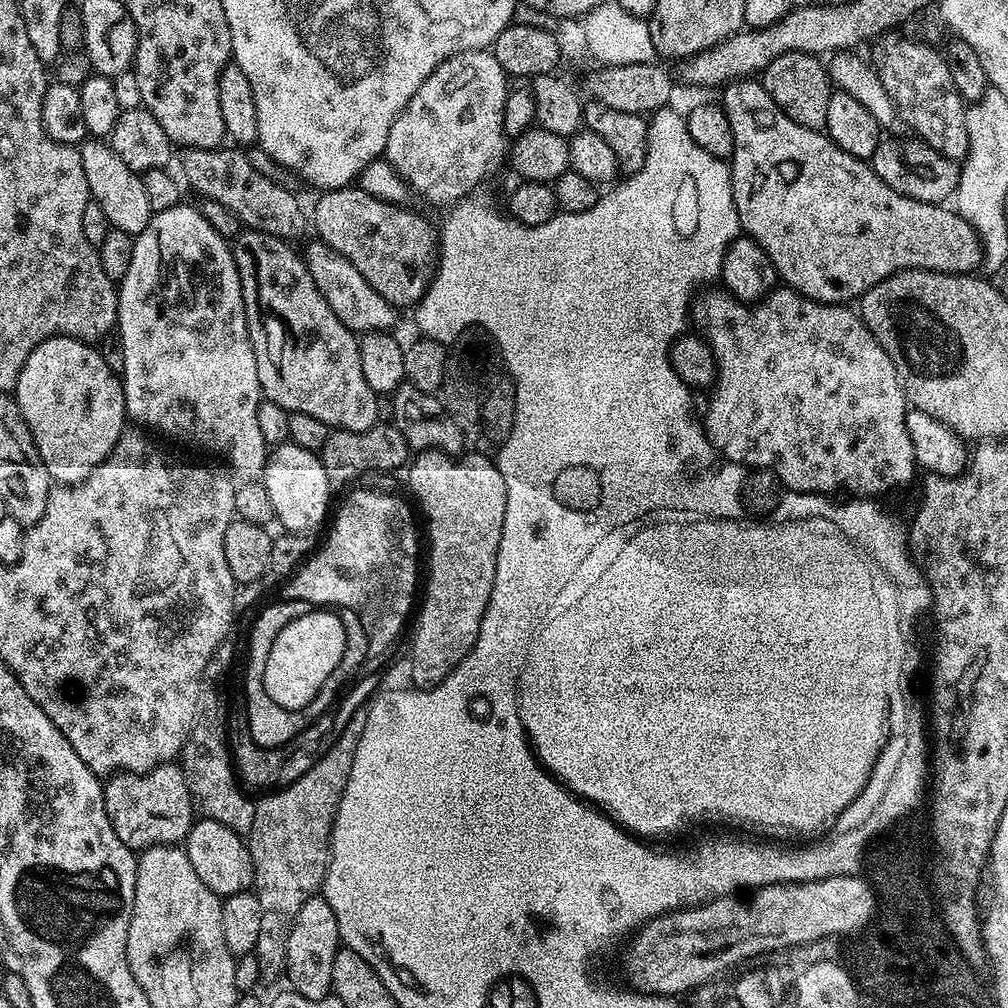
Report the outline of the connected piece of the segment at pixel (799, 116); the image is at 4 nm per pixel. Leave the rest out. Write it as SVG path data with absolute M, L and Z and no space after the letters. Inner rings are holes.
M783 52L774 62L770 62L762 73L764 89L774 98L780 110L798 126L826 129L826 110L834 91L829 69L819 55L810 52Z

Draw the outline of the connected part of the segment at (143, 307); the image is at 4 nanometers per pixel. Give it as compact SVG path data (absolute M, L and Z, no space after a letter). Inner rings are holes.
M181 202L170 206L166 210L155 213L146 230L135 237L133 257L130 258L130 266L124 279L119 281L118 295L120 305L116 322L118 336L120 332L120 352L124 355L124 372L122 368L122 383L124 386L124 411L132 416L140 424L149 424L152 428L161 428L172 436L184 436L187 432L196 432L192 440L200 448L208 452L217 452L228 459L227 467L233 473L241 472L241 477L256 478L263 473L264 463L268 460L270 445L262 438L262 429L258 426L258 406L262 399L260 383L258 382L258 362L254 358L254 350L248 333L248 320L244 316L244 295L240 285L240 275L236 269L236 257L233 255L229 241L206 222L206 218L200 213L199 207L192 208L187 202Z

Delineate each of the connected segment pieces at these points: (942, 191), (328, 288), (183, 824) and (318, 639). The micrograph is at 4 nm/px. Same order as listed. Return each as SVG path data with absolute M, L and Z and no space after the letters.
M881 139L870 161L873 170L892 190L897 190L906 197L927 204L945 203L946 198L949 199L956 191L959 163L940 154L923 141L911 139L900 141Z
M323 242L315 243L308 249L303 249L302 255L310 270L310 278L314 278L314 286L318 286L330 310L334 310L334 314L338 314L340 321L351 332L357 334L392 330L396 324L396 315L398 315L396 305L382 298L382 294L378 294L378 290L374 290L370 282L366 282L362 274L358 274L358 270L354 270L354 266L345 256L338 254Z
M167 762L148 772L117 772L104 784L104 805L114 834L133 850L152 848L155 844L175 844L188 839L194 823L194 801L184 769L179 763Z
M314 610L310 614L302 614L302 618L294 618L278 638L274 638L274 646L270 646L270 658L266 658L266 674L264 685L266 694L278 702L286 710L305 708L330 674L334 674L334 666L342 660L344 647L348 641L348 629L345 621L339 620L332 610Z

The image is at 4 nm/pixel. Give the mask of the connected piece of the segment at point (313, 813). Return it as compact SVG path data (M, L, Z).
M361 706L352 717L343 721L340 734L333 744L329 744L312 765L304 769L301 776L296 777L293 784L285 784L269 791L264 801L256 804L254 826L246 834L246 843L252 855L252 875L254 891L262 906L262 926L258 930L258 942L255 955L258 962L261 981L281 979L286 968L286 946L290 938L290 930L298 910L311 896L321 891L324 874L328 871L328 857L332 842L332 824L336 821L336 811L342 802L342 794L346 790L346 782L350 778L350 766L354 766L354 754L358 746L358 738L366 726L367 707Z

